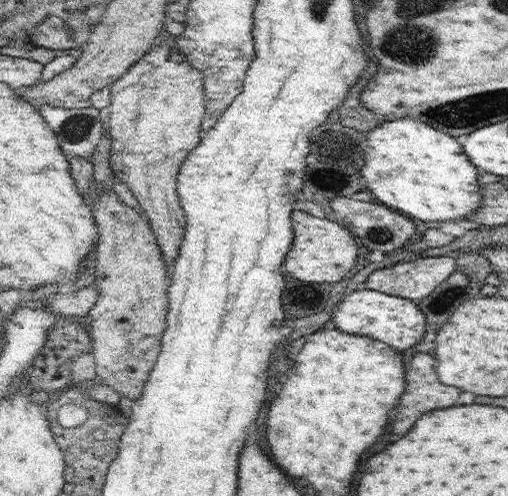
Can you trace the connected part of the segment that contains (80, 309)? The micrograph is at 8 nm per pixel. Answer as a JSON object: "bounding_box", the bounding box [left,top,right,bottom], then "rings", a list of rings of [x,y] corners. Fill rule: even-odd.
{"bounding_box":[46,283,100,317],"rings":[[[95,283],[87,288],[78,289],[76,292],[68,294],[55,294],[53,297],[48,297],[46,304],[55,316],[61,315],[67,317],[85,316],[89,314],[91,308],[97,303],[100,291]]]}

